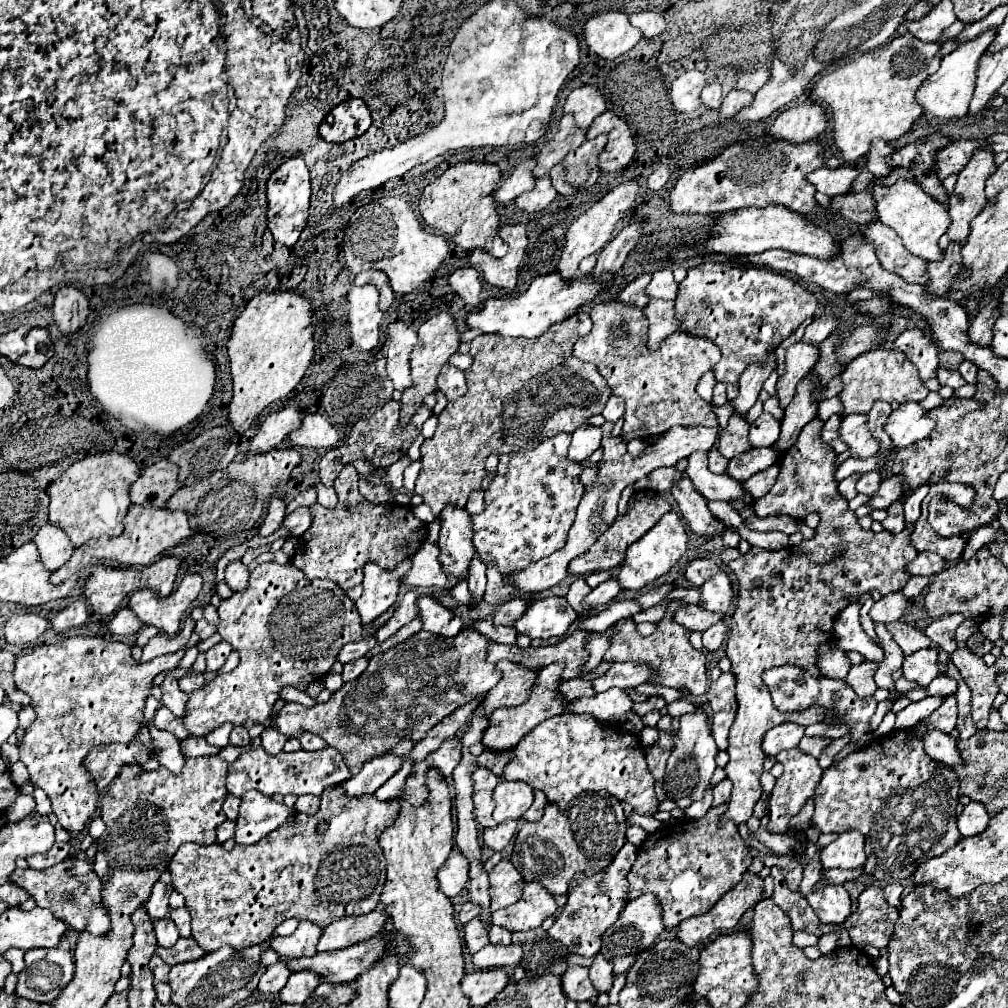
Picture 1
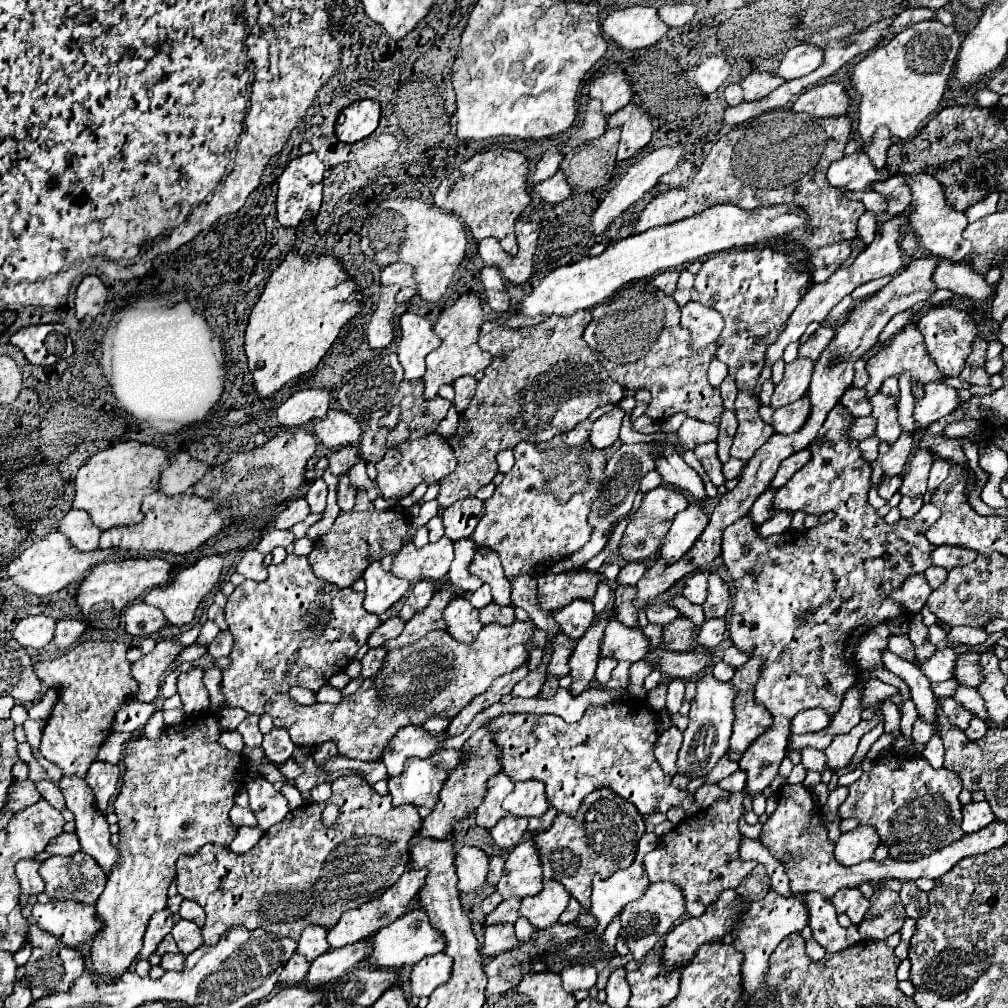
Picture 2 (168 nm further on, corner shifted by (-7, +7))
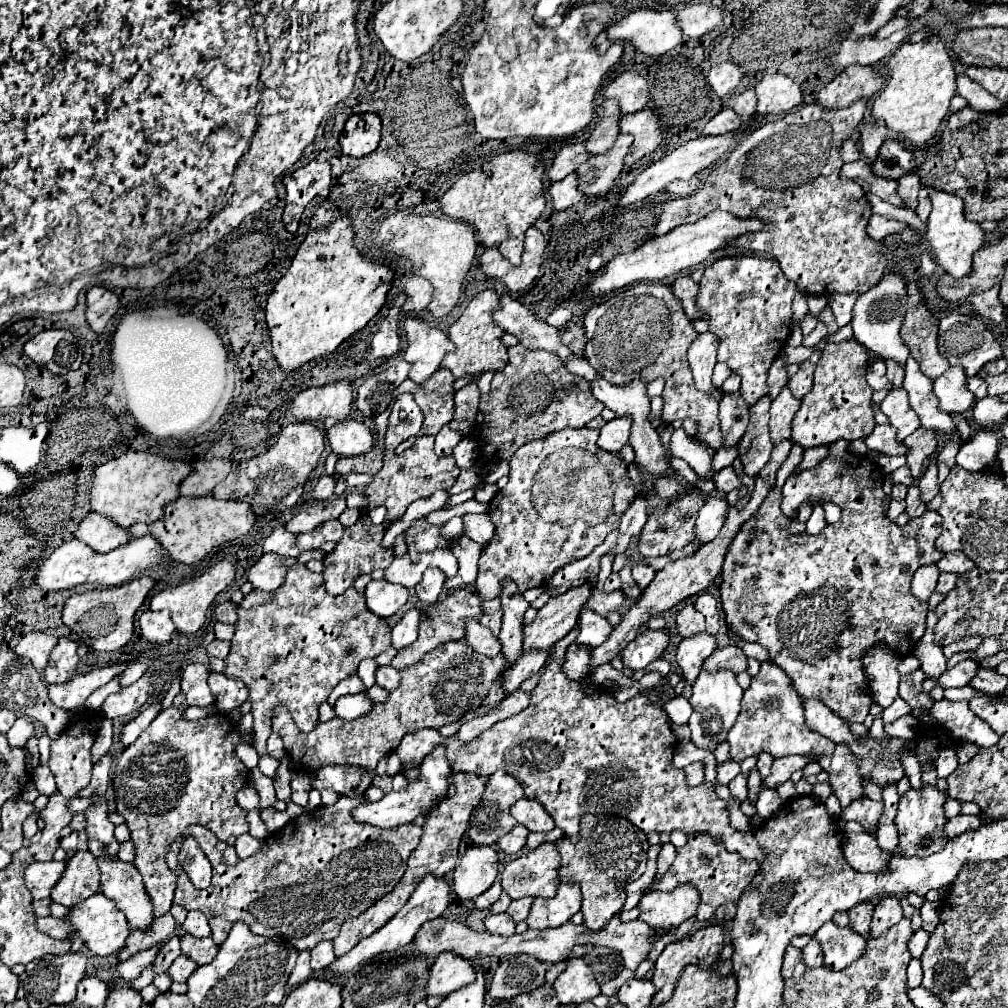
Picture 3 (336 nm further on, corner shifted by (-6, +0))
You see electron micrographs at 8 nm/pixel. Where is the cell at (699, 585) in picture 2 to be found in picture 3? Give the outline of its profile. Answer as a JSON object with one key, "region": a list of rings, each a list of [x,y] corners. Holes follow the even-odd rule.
{"region":[[[691,604],[685,606],[677,614],[677,632],[681,634],[681,638],[689,638],[689,636],[695,636],[699,632],[705,632],[705,618],[703,618],[703,614],[695,612]]]}

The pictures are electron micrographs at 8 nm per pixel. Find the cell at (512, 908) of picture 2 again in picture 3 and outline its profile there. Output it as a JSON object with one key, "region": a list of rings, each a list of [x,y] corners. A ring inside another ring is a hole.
{"region":[[[519,898],[519,900],[513,900],[507,914],[515,920],[515,922],[521,922],[529,916],[529,910],[531,910],[531,904],[533,904],[533,898]]]}

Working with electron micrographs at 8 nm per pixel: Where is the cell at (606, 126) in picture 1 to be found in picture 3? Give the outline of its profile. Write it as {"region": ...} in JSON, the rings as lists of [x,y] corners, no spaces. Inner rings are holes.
{"region":[[[645,108],[641,112],[635,112],[635,114],[623,116],[621,118],[621,132],[635,136],[635,142],[631,144],[631,150],[625,158],[627,168],[633,166],[643,156],[651,154],[663,140],[659,120],[655,118],[653,110],[649,110],[649,108]]]}

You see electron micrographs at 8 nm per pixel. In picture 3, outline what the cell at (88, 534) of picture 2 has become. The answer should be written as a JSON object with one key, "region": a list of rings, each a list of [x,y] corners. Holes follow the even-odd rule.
{"region":[[[91,512],[87,518],[81,520],[75,538],[89,544],[93,550],[109,552],[109,550],[115,550],[117,546],[129,542],[129,530],[121,528],[115,520],[111,520],[103,514]]]}

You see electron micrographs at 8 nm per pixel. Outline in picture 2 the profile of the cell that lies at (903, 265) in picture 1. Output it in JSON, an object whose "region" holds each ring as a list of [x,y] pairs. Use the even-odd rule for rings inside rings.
{"region":[[[938,257],[934,283],[938,289],[952,289],[956,295],[966,295],[972,299],[986,299],[992,295],[992,285],[988,285],[982,275],[972,273],[972,269],[960,261],[954,263]]]}

